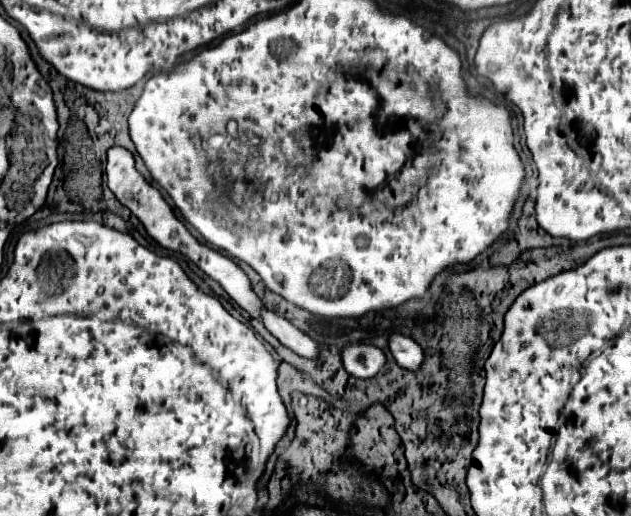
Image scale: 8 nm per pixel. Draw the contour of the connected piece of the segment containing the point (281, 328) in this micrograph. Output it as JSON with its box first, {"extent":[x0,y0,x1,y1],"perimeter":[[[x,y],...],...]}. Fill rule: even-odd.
{"extent":[263,311,319,359],"perimeter":[[[263,311],[263,325],[269,329],[271,335],[275,335],[287,349],[297,353],[305,359],[317,359],[319,355],[319,343],[313,341],[309,335],[293,327],[287,319],[281,319],[279,315],[273,315],[273,311]]]}

